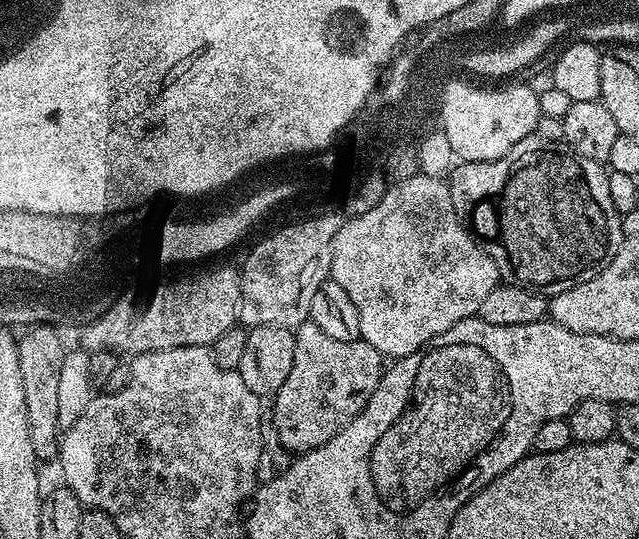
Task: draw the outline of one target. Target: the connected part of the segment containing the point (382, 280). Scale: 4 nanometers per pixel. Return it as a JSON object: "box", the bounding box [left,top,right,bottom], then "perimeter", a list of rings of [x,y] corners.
{"box":[330,175,500,358],"perimeter":[[[416,175],[407,180],[399,180],[384,194],[384,198],[372,210],[359,212],[349,217],[351,220],[339,223],[338,233],[334,239],[334,253],[332,254],[332,266],[330,267],[330,276],[344,290],[348,290],[348,298],[356,302],[356,310],[360,310],[360,337],[367,340],[383,358],[401,358],[420,350],[429,340],[444,334],[456,322],[469,320],[477,317],[480,305],[484,303],[484,298],[500,282],[498,267],[496,262],[482,249],[482,245],[472,235],[469,227],[464,223],[457,210],[452,206],[452,194],[450,186],[446,180],[437,180],[431,176]]]}

